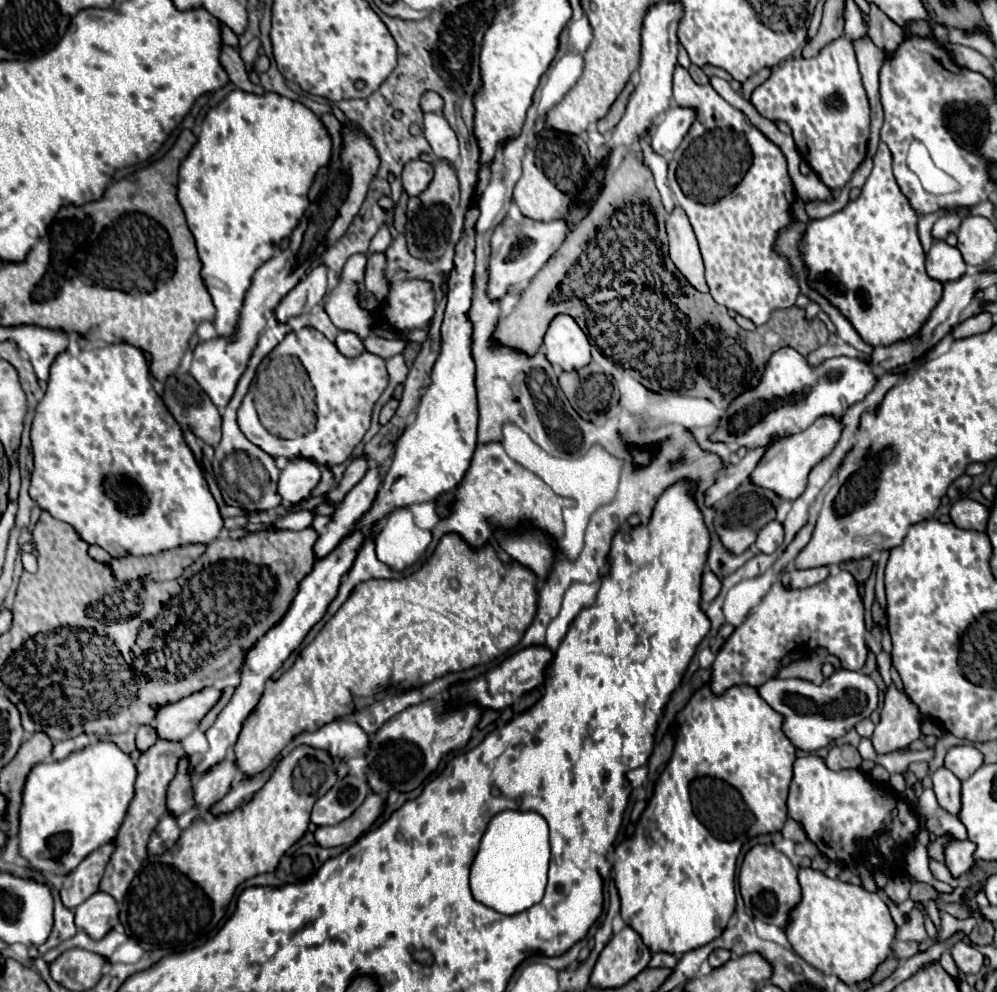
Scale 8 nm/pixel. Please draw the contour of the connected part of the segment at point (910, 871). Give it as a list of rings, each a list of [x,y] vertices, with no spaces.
[[[922,829],[918,834],[912,850],[908,850],[905,855],[905,874],[912,882],[925,882],[933,886],[939,893],[951,893],[953,888],[934,878],[929,868],[929,857],[926,845],[930,834],[926,829]]]

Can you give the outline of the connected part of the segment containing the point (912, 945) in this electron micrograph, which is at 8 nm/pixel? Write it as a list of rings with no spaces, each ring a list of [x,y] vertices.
[[[896,941],[894,943],[894,955],[902,957],[902,959],[910,959],[912,955],[918,953],[920,943],[918,941]]]

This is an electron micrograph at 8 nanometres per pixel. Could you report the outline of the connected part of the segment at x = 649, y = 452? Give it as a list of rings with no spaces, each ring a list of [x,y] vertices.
[[[624,443],[624,449],[632,455],[634,467],[648,467],[656,457],[656,445],[638,445],[638,443]]]

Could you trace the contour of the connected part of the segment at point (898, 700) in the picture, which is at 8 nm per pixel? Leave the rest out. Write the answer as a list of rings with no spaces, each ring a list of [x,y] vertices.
[[[892,683],[886,691],[882,719],[872,735],[874,749],[878,753],[898,751],[920,737],[922,737],[920,707],[912,703],[912,697],[906,691],[900,691]]]

